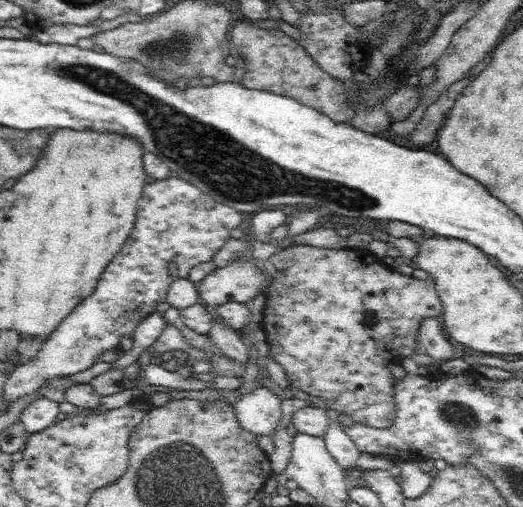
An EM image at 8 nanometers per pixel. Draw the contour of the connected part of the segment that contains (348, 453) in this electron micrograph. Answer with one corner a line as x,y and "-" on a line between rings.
326,406
326,414
330,418
330,427
322,437
328,452
343,468
356,467
361,451
340,425
338,412

